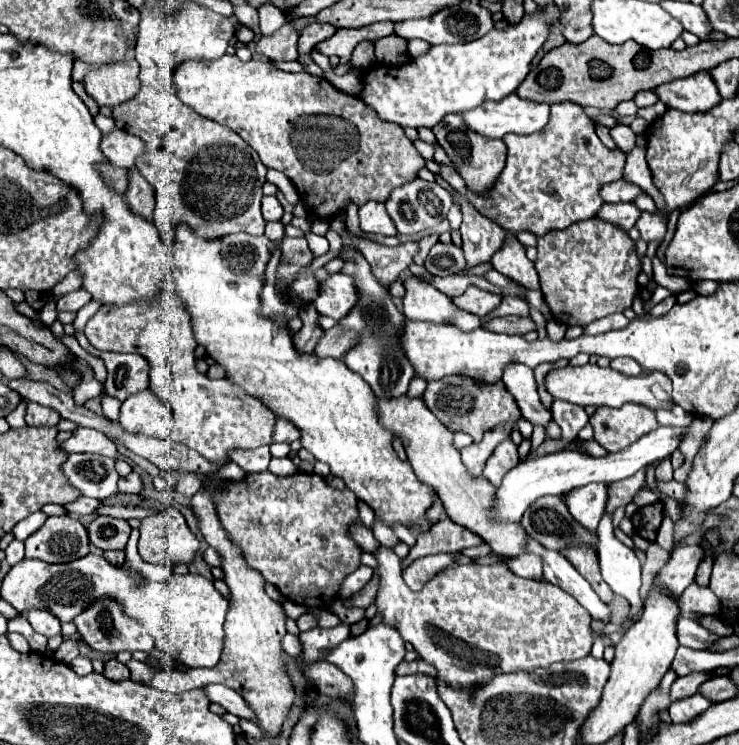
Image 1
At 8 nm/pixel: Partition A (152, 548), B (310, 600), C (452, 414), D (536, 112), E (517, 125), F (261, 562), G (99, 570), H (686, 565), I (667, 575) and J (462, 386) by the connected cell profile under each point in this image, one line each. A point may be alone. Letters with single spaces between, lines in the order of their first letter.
A
B F
C J
D E
G
H I

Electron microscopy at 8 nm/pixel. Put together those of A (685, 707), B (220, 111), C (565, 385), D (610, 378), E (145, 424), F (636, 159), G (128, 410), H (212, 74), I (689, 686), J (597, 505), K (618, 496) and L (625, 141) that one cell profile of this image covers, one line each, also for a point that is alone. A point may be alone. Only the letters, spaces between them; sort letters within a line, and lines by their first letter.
A
B H
C D
E G
F
I
J
K
L

